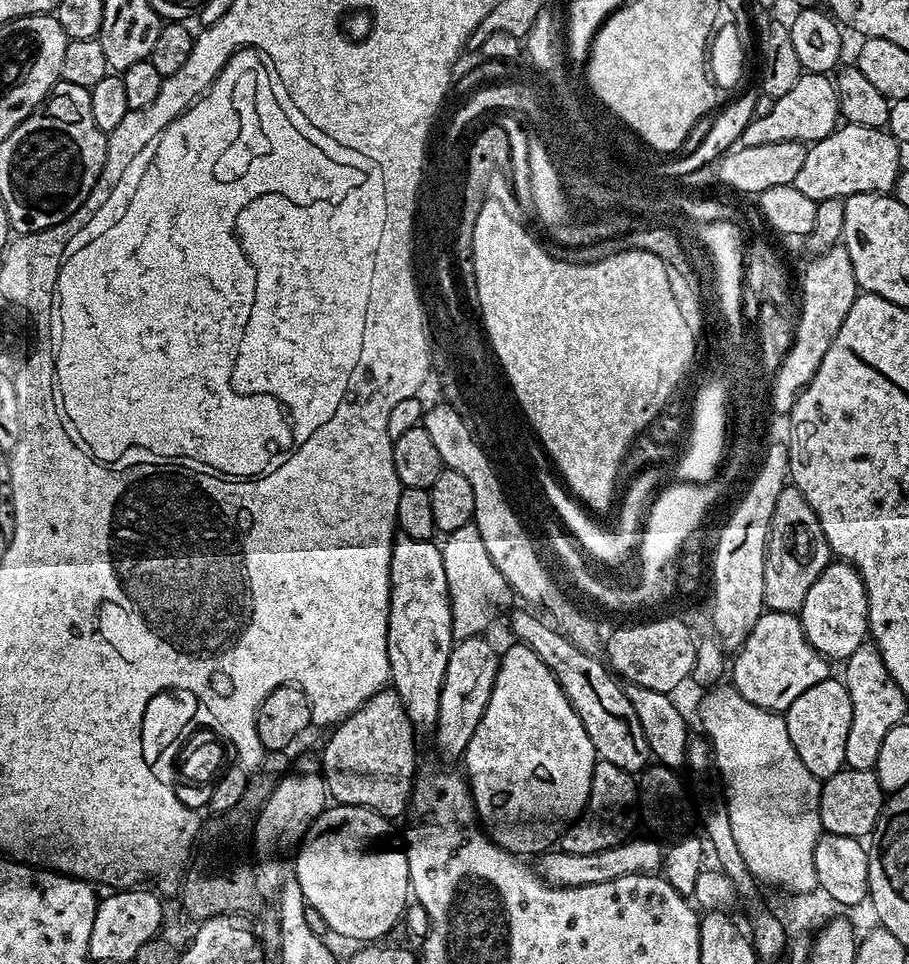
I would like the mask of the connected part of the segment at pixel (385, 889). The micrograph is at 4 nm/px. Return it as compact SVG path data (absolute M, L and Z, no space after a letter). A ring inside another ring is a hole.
M336 804L324 809L324 813L312 823L310 835L299 845L294 875L305 895L307 907L318 910L318 914L326 918L329 933L337 932L348 940L360 940L356 942L376 942L384 938L396 923L401 923L410 903L408 853L392 841L392 828L388 824L391 823L385 817L368 808Z

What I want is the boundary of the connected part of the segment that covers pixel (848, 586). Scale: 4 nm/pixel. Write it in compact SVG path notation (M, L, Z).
M830 562L818 574L814 586L806 590L806 602L802 602L799 613L800 625L805 638L829 661L847 660L858 646L869 639L868 599L862 578L851 564Z

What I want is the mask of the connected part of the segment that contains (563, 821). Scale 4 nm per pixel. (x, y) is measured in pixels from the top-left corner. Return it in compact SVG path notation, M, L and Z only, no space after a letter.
M512 642L508 649L503 649L500 658L500 669L496 675L494 690L490 694L490 702L486 706L486 714L482 714L482 722L478 722L478 730L474 730L474 738L470 738L468 749L464 751L462 757L465 768L463 768L463 771L466 773L468 786L472 789L472 801L476 803L476 815L488 835L497 844L504 847L507 852L517 854L536 852L535 854L540 854L551 849L559 841L564 829L585 811L588 795L590 794L592 771L597 759L596 750L591 744L589 734L583 728L583 723L573 710L572 703L566 698L562 686L556 681L556 675L549 670L546 662L542 662L542 658L538 658L538 654L534 654L534 650L528 644Z

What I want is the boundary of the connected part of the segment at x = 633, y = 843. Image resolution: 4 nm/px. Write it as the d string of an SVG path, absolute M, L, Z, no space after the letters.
M628 840L614 844L606 850L598 850L594 854L570 854L559 850L548 850L539 857L538 871L548 884L554 888L573 888L574 886L594 886L602 882L614 882L614 878L622 878L630 874L656 874L661 871L665 849L656 840Z

